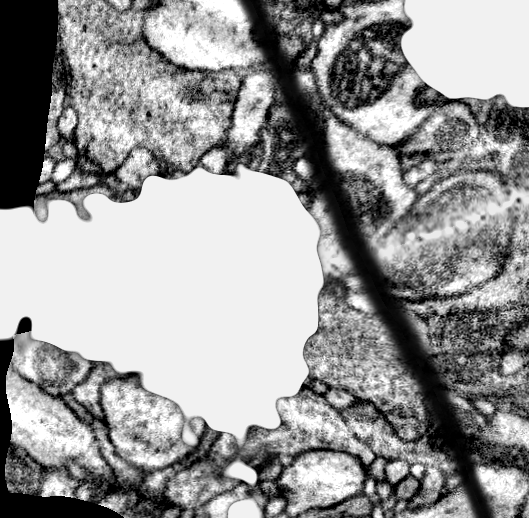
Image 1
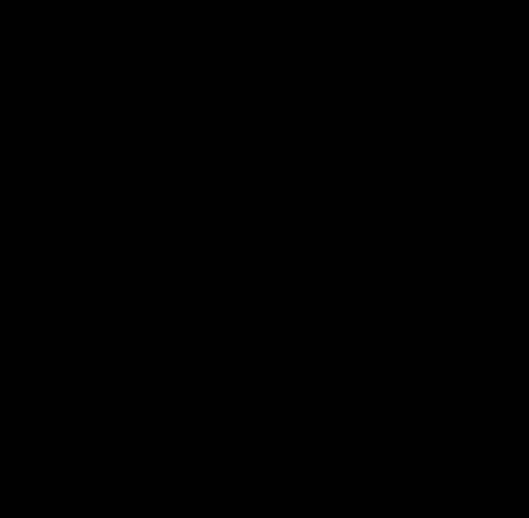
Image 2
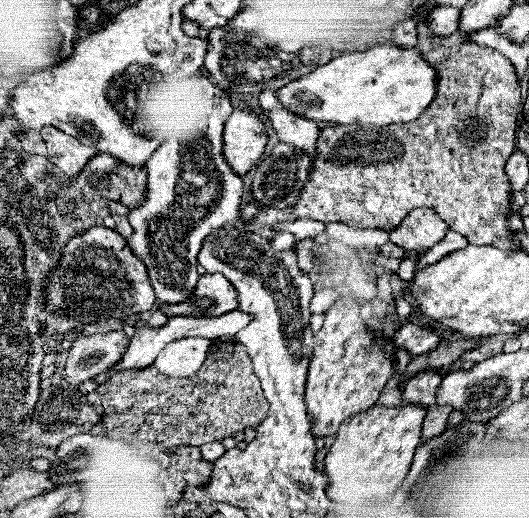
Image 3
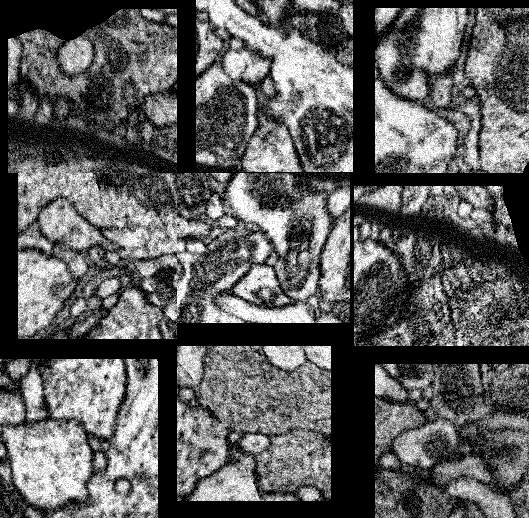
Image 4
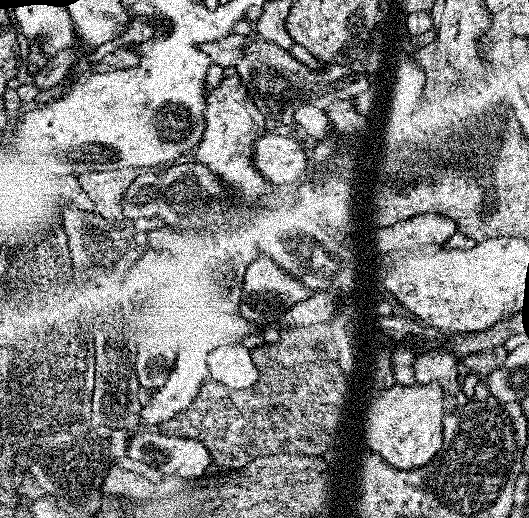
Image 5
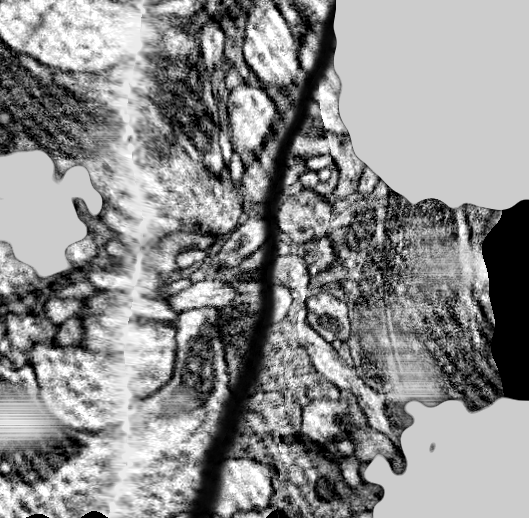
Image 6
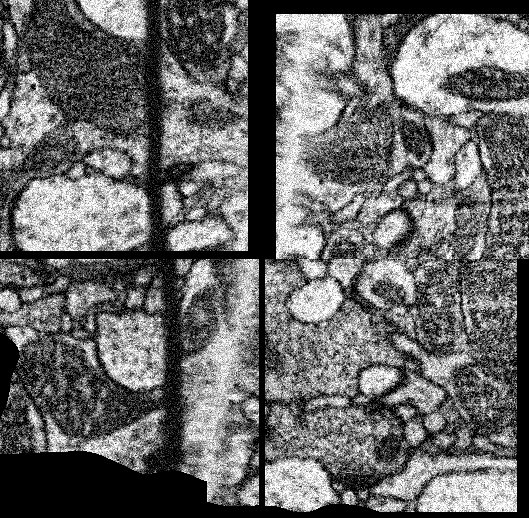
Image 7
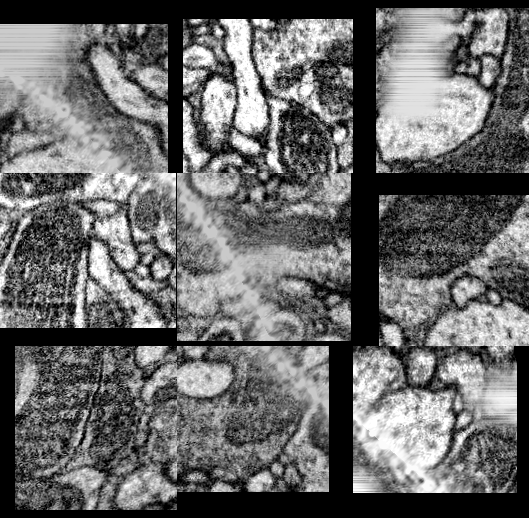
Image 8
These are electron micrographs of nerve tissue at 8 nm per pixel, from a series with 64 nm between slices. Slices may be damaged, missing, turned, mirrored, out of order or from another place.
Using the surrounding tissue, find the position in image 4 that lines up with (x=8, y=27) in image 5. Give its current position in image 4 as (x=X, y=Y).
(x=474, y=30)

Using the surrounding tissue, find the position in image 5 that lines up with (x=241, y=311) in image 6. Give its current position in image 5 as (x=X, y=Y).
(x=316, y=334)

